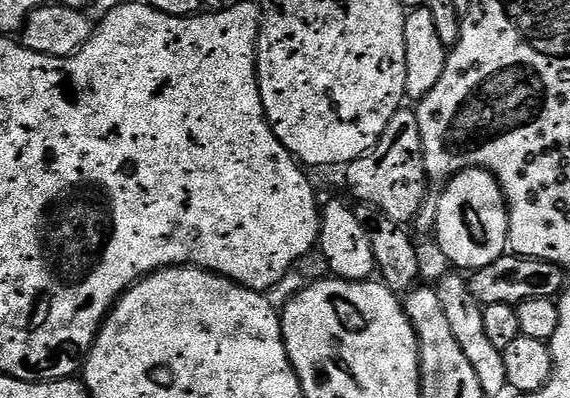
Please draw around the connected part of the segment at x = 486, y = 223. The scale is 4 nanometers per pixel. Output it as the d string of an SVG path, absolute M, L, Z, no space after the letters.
M468 169L449 180L440 190L437 203L437 245L454 265L454 270L472 271L495 263L509 249L509 207L501 193L501 184L486 169Z

